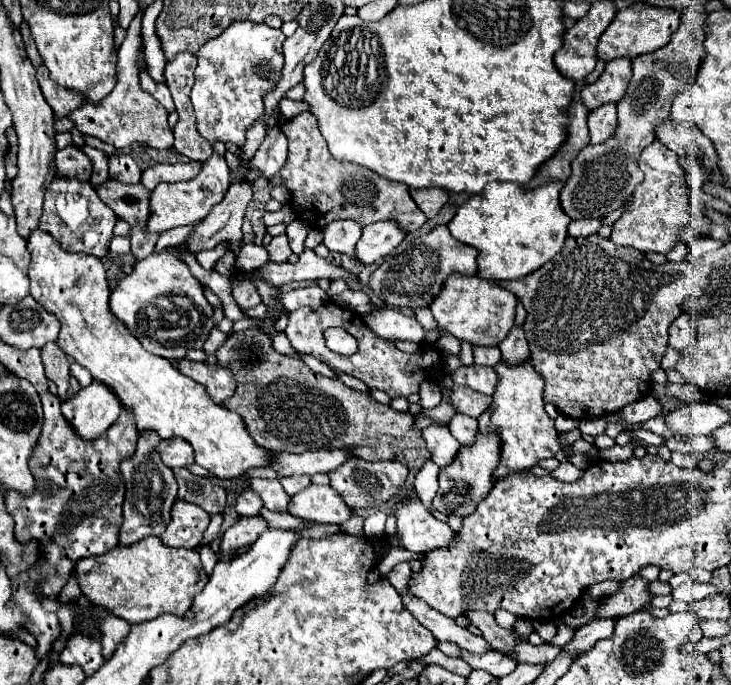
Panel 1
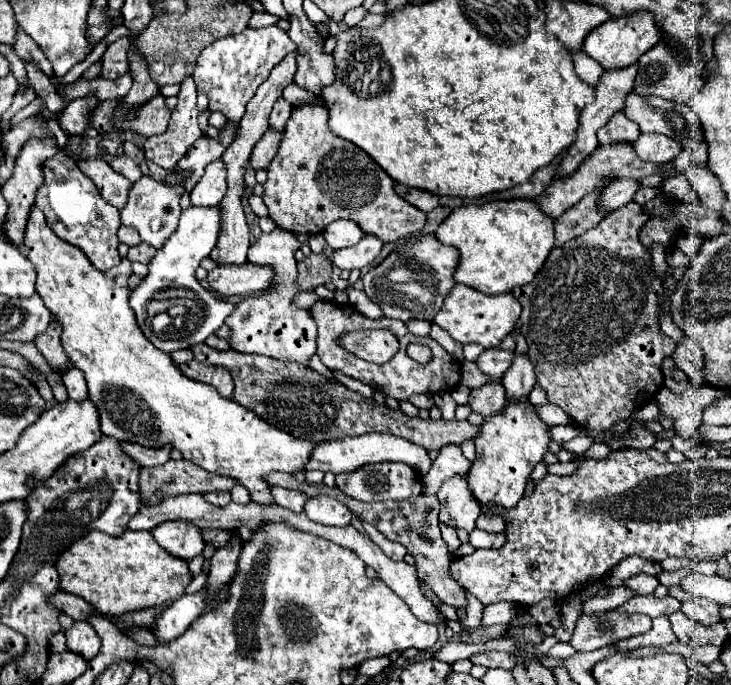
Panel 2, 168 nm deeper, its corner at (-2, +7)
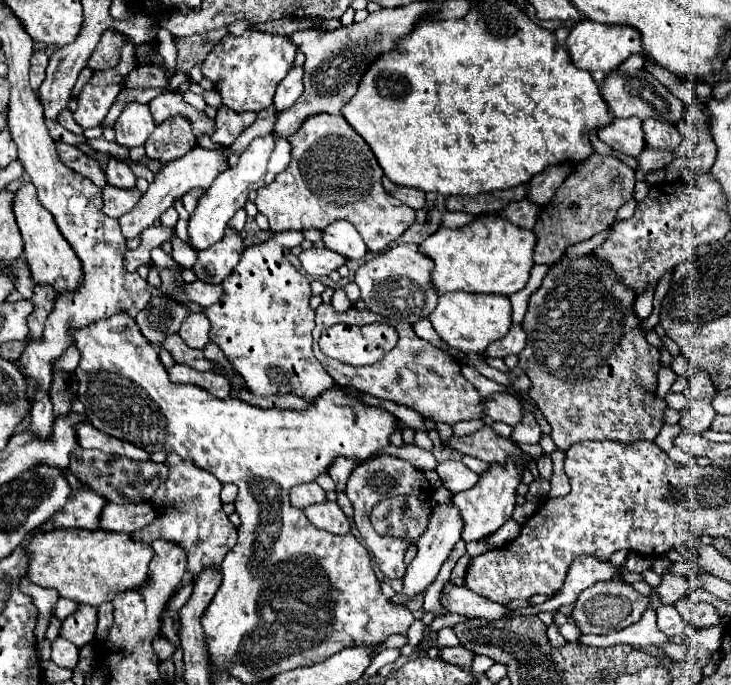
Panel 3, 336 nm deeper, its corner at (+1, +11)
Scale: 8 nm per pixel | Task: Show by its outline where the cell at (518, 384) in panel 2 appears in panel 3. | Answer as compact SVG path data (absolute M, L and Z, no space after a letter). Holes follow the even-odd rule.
M524 410L524 424L518 424L512 432L514 442L526 442L526 444L538 444L540 440L540 426L536 424L534 416Z

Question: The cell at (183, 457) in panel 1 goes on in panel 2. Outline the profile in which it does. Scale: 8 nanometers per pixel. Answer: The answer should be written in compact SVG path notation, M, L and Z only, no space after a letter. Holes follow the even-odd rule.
M123 442L123 450L125 450L137 464L153 468L153 466L159 466L159 464L169 462L169 460L171 460L169 454L171 454L173 448L171 448L171 444L165 444L165 446L161 446L161 448L145 448L145 446L141 446L141 444L127 444L127 442Z

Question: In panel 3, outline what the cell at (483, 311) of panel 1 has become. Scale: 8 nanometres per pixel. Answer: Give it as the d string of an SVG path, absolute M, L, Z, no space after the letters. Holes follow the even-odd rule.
M448 292L448 296L438 298L438 306L428 316L428 320L446 344L466 354L482 354L488 348L488 344L504 338L508 328L512 326L512 304L510 298L497 294Z

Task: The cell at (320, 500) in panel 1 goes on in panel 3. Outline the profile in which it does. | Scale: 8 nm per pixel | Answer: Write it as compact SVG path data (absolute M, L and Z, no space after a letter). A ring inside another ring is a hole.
M324 502L324 504L314 504L312 508L304 510L308 520L320 528L326 530L328 534L348 534L350 532L350 522L346 518L346 514L340 510L340 506L336 502Z

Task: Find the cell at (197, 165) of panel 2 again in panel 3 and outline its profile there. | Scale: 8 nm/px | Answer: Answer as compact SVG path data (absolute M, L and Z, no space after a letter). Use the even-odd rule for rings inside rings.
M220 106L216 114L216 132L210 138L216 144L230 146L254 120L256 120L254 112L232 112L230 108Z

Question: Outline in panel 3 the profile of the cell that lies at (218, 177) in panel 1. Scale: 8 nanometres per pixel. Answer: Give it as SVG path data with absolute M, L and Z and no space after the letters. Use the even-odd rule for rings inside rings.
M112 186L102 188L102 212L110 218L120 218L124 212L132 210L138 200L140 192L136 188L132 190L122 190Z

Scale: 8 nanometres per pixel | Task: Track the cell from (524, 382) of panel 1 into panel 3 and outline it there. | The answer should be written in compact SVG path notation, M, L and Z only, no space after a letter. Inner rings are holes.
M508 460L508 464L504 466L490 464L490 470L480 476L480 482L476 484L476 488L470 488L466 492L452 496L452 504L458 508L460 518L464 522L462 540L466 544L492 536L506 520L510 520L516 506L516 488L520 484L520 478L522 478L522 472L516 472L516 464L512 464L512 460Z

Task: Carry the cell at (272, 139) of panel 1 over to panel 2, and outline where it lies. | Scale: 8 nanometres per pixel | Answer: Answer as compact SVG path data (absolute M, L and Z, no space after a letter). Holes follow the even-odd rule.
M279 98L279 100L275 102L275 106L273 106L271 116L269 116L269 126L271 126L273 130L279 130L279 132L281 132L281 130L285 128L285 122L287 122L291 110L293 110L293 106L291 106L287 100Z

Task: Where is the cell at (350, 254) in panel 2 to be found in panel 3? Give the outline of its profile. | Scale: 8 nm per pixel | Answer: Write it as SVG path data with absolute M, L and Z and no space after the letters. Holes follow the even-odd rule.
M318 246L304 250L298 258L304 272L312 278L328 276L332 270L338 270L342 264L346 264L344 256L336 256L336 252L330 252L328 248L318 248Z

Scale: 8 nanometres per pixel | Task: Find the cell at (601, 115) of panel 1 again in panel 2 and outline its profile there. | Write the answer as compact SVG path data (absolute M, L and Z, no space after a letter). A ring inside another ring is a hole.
M615 112L611 116L611 120L607 120L605 126L599 128L597 132L597 138L599 138L599 144L611 144L611 142L635 142L639 138L639 126L629 120L625 116L625 112Z

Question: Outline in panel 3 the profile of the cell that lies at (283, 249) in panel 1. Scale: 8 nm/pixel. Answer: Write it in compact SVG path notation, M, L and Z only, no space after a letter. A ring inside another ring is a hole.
M278 232L264 244L250 246L242 252L240 264L228 280L224 280L224 294L220 302L204 308L204 316L210 320L210 342L216 344L234 370L246 380L246 386L256 396L272 396L272 394L296 394L304 400L314 400L320 392L334 386L332 376L324 370L324 366L316 360L312 352L312 328L314 328L314 310L308 306L312 296L310 282L304 274L300 274L284 256L284 248L300 246L304 240L302 232Z

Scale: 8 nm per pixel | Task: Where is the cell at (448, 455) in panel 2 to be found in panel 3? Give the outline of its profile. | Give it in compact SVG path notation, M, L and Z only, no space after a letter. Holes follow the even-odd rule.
M448 460L448 462L440 462L436 468L438 476L442 478L444 486L450 492L464 492L470 490L472 486L476 486L476 482L480 480L480 476L476 472L472 472L470 468L466 468L460 460Z

